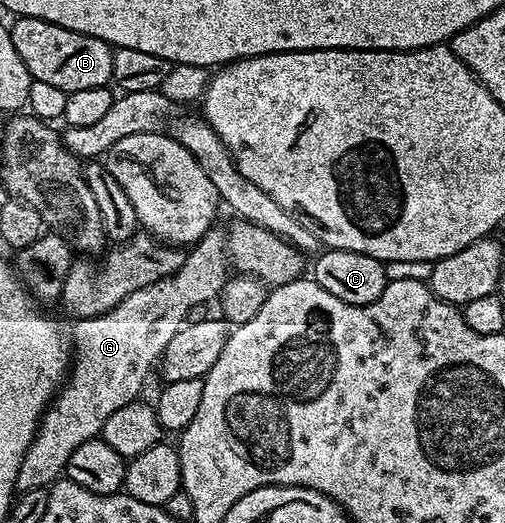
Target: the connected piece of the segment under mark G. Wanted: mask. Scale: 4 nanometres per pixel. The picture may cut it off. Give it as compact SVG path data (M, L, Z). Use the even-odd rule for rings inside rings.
M213 226L208 229L202 238L198 240L198 243L193 245L185 253L184 259L179 263L178 269L174 271L173 276L164 278L163 280L157 280L156 282L149 284L148 286L136 290L132 294L128 294L128 298L121 300L110 312L104 313L102 316L97 316L91 320L75 319L74 323L74 336L72 332L72 363L68 369L68 375L61 388L58 389L53 400L50 401L50 407L47 408L46 413L42 415L42 420L38 423L38 432L34 436L32 446L28 446L28 454L24 454L24 462L20 462L20 474L16 474L16 489L18 492L27 492L33 488L46 488L59 479L66 471L66 463L68 458L72 458L72 450L76 450L76 446L84 446L84 442L101 437L102 427L104 422L108 422L108 418L112 418L112 414L116 414L116 410L120 410L120 406L128 406L135 403L139 399L138 396L142 392L142 387L146 384L146 379L150 376L150 371L155 371L156 365L162 359L162 352L168 346L168 342L172 342L172 338L176 338L176 334L181 332L184 325L187 323L190 308L198 308L205 300L210 302L217 301L220 290L226 285L228 279L228 253L226 251L226 238L227 233L222 232L218 226Z

